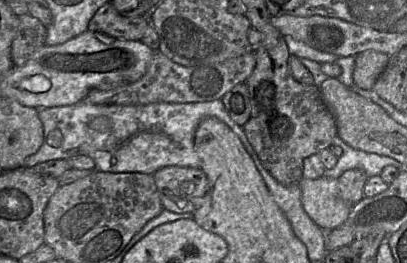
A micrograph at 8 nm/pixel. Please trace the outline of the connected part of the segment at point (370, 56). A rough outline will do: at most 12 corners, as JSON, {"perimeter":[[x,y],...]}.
{"perimeter":[[373,50],[356,55],[355,85],[371,90],[389,64]]}

